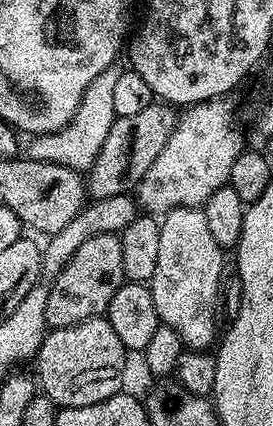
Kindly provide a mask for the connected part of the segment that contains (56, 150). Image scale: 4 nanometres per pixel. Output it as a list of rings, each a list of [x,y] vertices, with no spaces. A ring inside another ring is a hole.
[[[116,66],[102,70],[90,82],[90,86],[86,86],[86,92],[82,94],[82,102],[78,102],[78,110],[70,118],[68,124],[59,128],[57,132],[47,132],[44,136],[38,136],[27,141],[29,143],[26,144],[27,159],[54,162],[55,164],[72,168],[78,173],[83,173],[85,170],[91,168],[94,158],[98,158],[98,150],[102,150],[102,142],[106,142],[106,134],[110,134],[110,126],[117,118],[116,111],[114,110],[114,86],[118,82],[120,73],[121,69]]]

